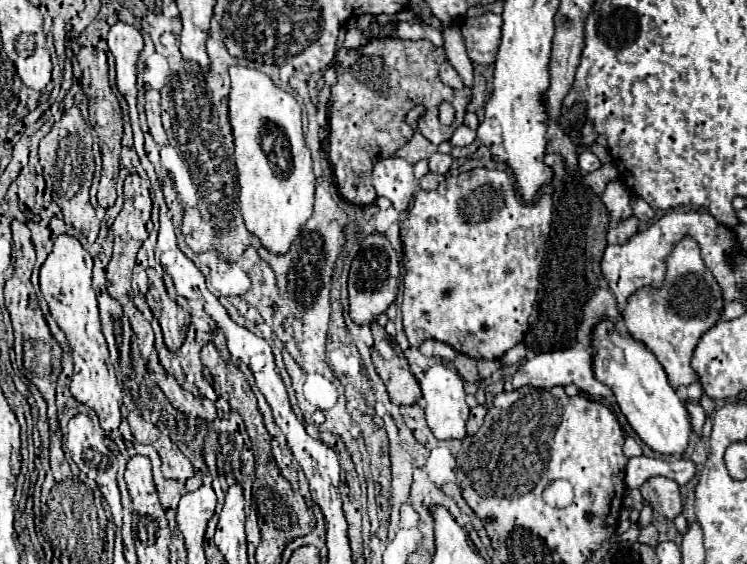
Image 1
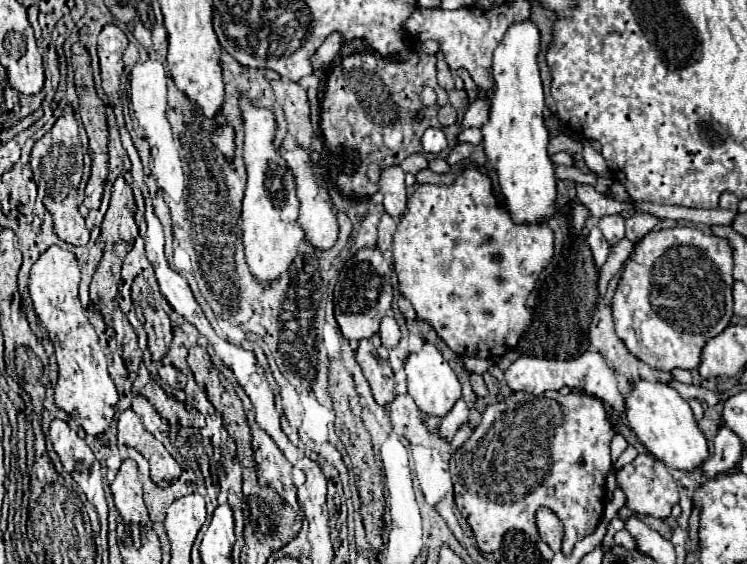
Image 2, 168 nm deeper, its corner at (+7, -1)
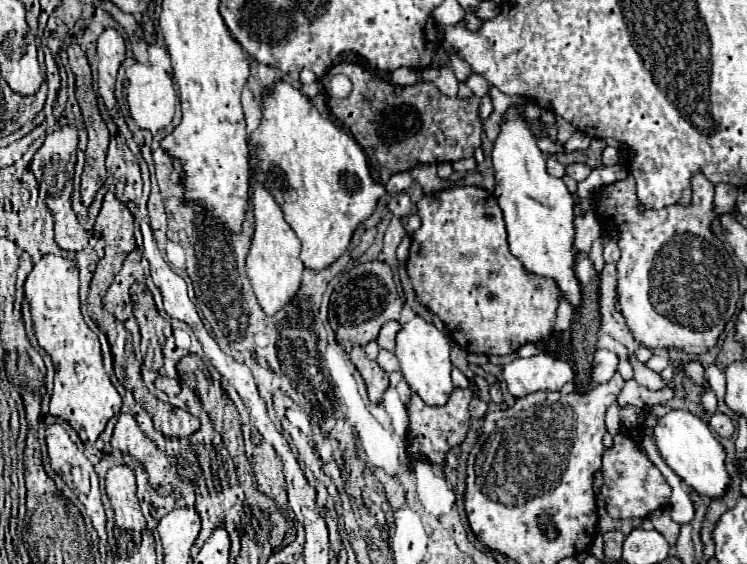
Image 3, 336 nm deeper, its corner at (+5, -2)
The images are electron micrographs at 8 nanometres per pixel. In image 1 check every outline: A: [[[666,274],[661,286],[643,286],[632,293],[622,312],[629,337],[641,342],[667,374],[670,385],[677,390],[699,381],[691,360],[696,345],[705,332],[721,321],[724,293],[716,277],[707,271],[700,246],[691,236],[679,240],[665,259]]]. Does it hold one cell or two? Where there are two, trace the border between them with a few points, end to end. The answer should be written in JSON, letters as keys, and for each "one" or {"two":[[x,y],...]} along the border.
{"A":"one"}

